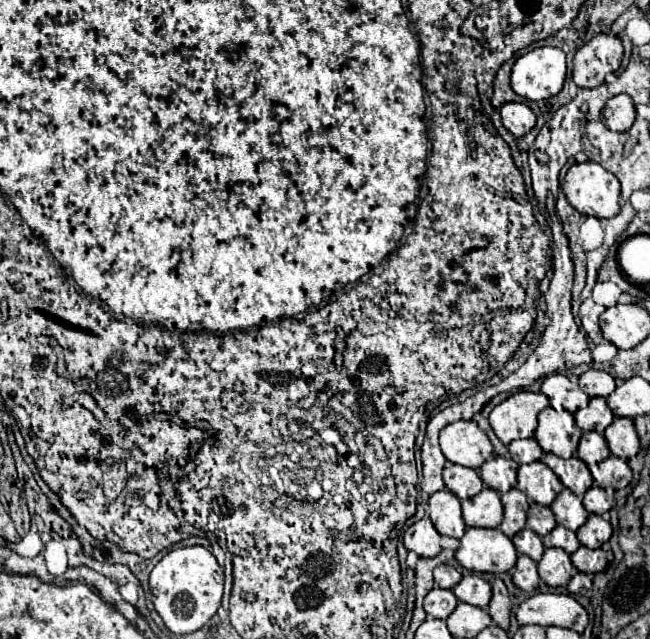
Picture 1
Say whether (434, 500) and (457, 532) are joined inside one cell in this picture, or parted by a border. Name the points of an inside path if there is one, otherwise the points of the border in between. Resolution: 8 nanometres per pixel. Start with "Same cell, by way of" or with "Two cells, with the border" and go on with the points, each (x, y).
Same cell, by way of (458, 528)

